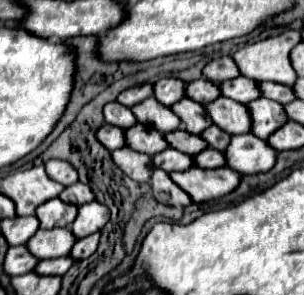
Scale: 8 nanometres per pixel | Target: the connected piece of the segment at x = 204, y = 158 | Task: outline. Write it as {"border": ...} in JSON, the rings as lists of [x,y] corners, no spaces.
{"border":[[[206,148],[194,156],[194,162],[200,168],[220,168],[226,166],[226,154],[218,152],[216,148]]]}

